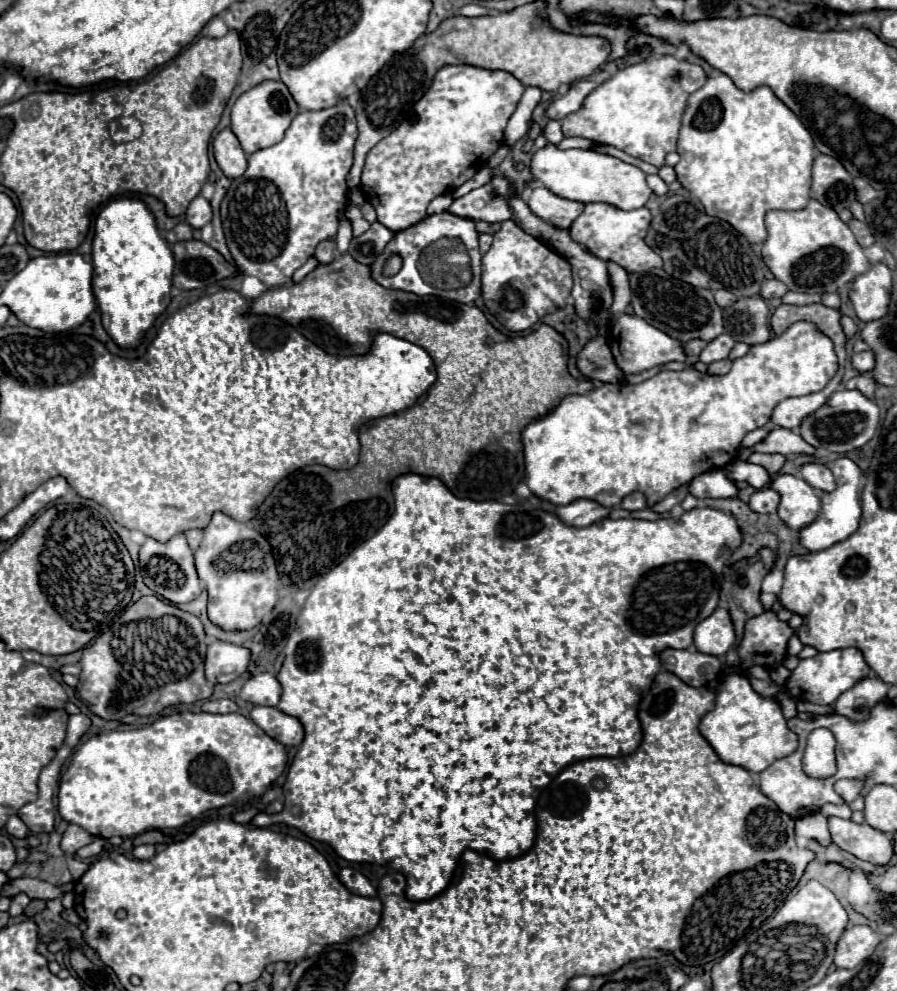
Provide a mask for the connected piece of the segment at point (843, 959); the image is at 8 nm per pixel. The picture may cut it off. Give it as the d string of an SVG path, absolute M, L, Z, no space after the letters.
M869 926L847 928L837 942L835 952L837 968L855 968L859 962L867 960L873 954L879 940L881 936L873 932Z

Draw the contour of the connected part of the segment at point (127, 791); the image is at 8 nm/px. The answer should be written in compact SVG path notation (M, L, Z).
M177 712L161 716L139 730L103 732L81 744L61 774L59 814L65 822L77 824L93 836L137 836L147 830L179 828L199 814L233 804L241 796L261 796L287 766L287 750L267 736L253 720L233 714Z

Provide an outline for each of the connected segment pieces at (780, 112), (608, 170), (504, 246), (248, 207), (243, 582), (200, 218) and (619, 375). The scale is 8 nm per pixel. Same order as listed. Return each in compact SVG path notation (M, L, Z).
M717 74L717 76L709 76L707 82L695 94L691 94L691 98L687 100L687 108L685 108L685 114L683 114L683 126L679 130L679 140L677 140L677 154L681 156L681 160L675 166L675 172L677 172L677 180L683 184L683 188L687 188L695 198L699 198L699 202L703 202L703 208L707 210L707 214L711 214L715 218L723 218L725 222L735 226L735 230L739 230L751 244L757 244L757 242L763 242L767 238L767 230L765 230L765 224L763 224L767 210L803 210L803 206L807 206L809 192L811 192L813 150L815 150L815 146L813 146L813 138L811 138L809 130L773 94L771 88L755 88L753 92L743 92L733 84L733 80L727 74Z
M547 144L533 152L531 174L533 180L545 186L549 192L583 204L607 202L611 206L619 206L621 210L635 210L645 206L645 202L653 194L645 182L645 174L637 166L595 150L559 150L555 144Z
M505 220L501 224L501 230L493 234L491 248L481 258L481 290L483 290L483 302L487 310L511 332L523 332L529 330L533 324L537 324L543 316L563 308L567 304L567 298L573 288L573 274L571 264L557 254L551 246L545 242L533 238L531 234L523 232L513 220Z
M339 102L331 108L323 108L323 110L305 110L305 112L299 112L291 126L285 130L283 134L283 140L277 142L275 146L269 146L269 148L263 148L263 150L257 150L249 156L249 166L245 170L245 174L241 178L233 178L231 180L231 186L221 202L221 220L223 220L223 230L225 230L225 238L227 238L227 246L233 254L233 260L235 264L241 268L243 274L249 274L249 276L257 276L265 286L285 286L293 272L303 266L315 252L315 246L321 242L321 240L331 240L337 232L337 224L339 224L339 216L341 212L345 212L347 208L347 174L351 170L351 164L353 164L353 144L355 144L355 138L357 138L357 124L355 124L355 112L353 108L347 104L347 102Z
M215 512L195 552L195 566L209 592L209 620L225 630L251 630L277 604L279 574L275 558L269 542L251 524Z
M199 194L199 196L189 204L185 216L187 216L187 222L189 222L193 228L203 228L207 222L211 222L211 204Z
M601 336L591 340L579 354L577 366L589 380L599 382L623 382L625 374L615 366L611 350Z

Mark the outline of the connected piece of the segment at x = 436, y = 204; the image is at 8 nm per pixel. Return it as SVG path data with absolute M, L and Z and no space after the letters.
M441 194L439 198L435 198L435 200L429 204L427 212L429 212L429 214L439 214L439 212L445 212L445 210L449 210L451 202L453 202L453 196L451 196L451 194Z

